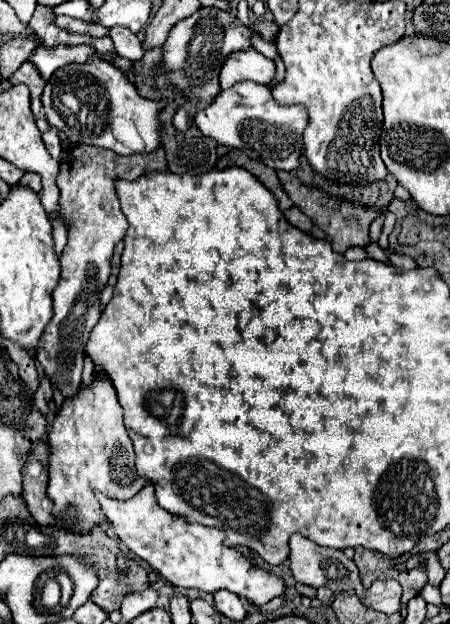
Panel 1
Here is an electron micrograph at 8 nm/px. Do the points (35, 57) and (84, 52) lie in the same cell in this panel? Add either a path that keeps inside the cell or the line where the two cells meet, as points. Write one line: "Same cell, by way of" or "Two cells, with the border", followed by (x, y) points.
Same cell, by way of (60, 60)

